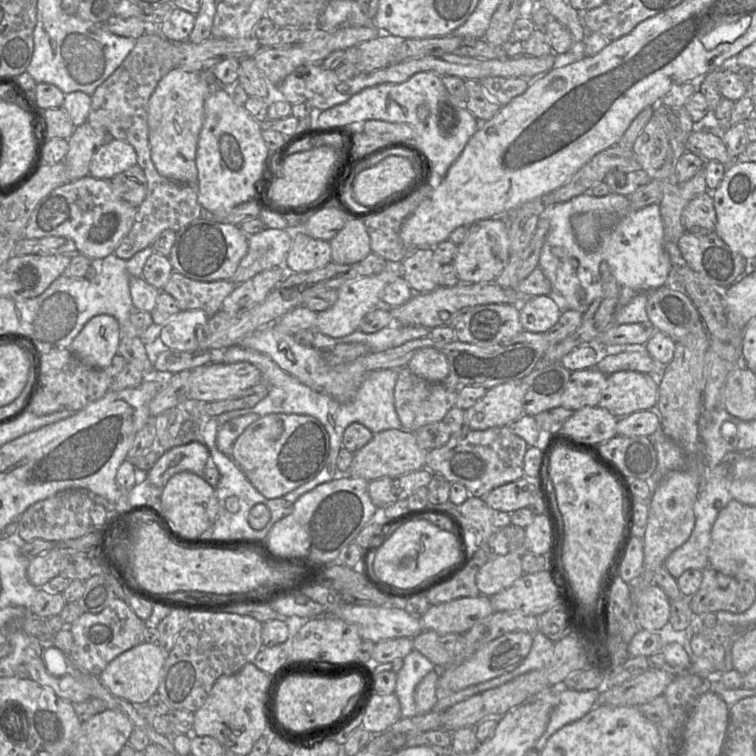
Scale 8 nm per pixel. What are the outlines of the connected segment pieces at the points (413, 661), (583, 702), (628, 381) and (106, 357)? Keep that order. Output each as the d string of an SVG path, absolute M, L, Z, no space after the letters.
M413 649L404 659L404 665L397 672L395 695L401 704L402 717L416 716L415 690L421 680L436 666L422 653Z
M560 686L558 704L552 710L548 725L535 743L534 749L540 753L553 733L590 712L597 705L600 690L576 691Z
M618 371L608 375L598 406L621 418L634 412L655 409L657 401L657 376Z
M111 315L92 317L74 338L70 351L86 365L105 369L118 354L121 331Z

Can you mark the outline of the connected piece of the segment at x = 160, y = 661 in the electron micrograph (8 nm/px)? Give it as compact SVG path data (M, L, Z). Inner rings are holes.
M143 642L115 657L107 664L98 678L113 695L132 704L146 704L158 690L167 657L168 653L157 643Z

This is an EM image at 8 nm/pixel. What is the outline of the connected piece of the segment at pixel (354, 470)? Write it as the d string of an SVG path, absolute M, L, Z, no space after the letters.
M390 429L373 435L373 438L354 453L347 475L367 481L388 476L399 476L425 467L428 451L419 447L414 432L406 429Z

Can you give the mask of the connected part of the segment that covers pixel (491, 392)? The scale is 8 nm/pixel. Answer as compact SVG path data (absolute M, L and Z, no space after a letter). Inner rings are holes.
M515 380L488 389L472 407L465 410L471 430L508 426L524 414L525 382Z

